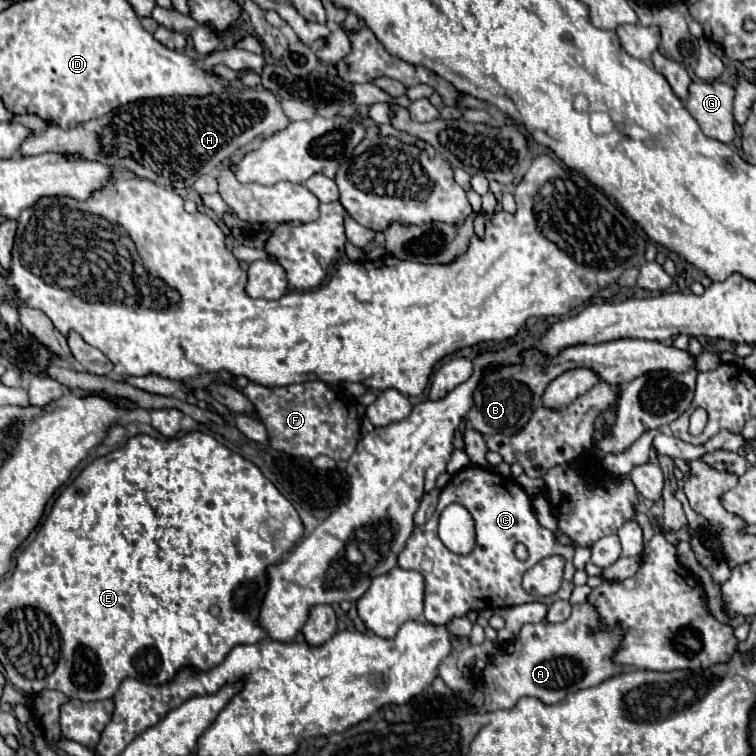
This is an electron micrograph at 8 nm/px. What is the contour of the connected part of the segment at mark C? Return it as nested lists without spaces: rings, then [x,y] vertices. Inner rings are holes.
[[[466,467],[460,473],[452,475],[450,483],[442,489],[438,507],[432,519],[414,529],[406,547],[398,555],[398,565],[404,569],[414,569],[424,575],[426,593],[424,593],[424,617],[430,623],[448,623],[452,617],[466,615],[470,609],[498,609],[530,603],[540,599],[542,603],[554,603],[558,599],[570,599],[574,589],[572,585],[572,557],[574,547],[564,547],[554,539],[554,533],[542,527],[534,515],[532,501],[526,491],[512,479],[504,479],[496,471],[482,467]],[[460,503],[468,507],[476,521],[476,547],[470,555],[456,555],[446,551],[444,543],[438,539],[438,515],[446,505]],[[524,543],[528,547],[528,561],[518,561],[514,557],[514,545]],[[560,555],[564,557],[564,575],[562,589],[548,597],[532,597],[522,589],[524,573],[546,557]]]

